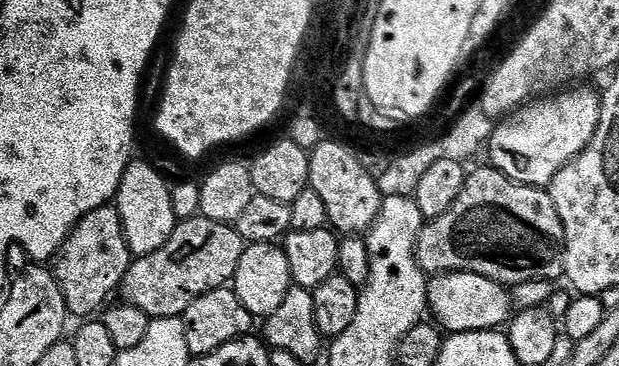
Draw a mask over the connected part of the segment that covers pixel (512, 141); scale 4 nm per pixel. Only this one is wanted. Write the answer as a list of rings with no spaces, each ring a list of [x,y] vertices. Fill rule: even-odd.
[[[563,89],[514,110],[494,128],[489,140],[490,166],[518,183],[547,185],[571,159],[587,148],[599,124],[601,99],[591,91]]]

